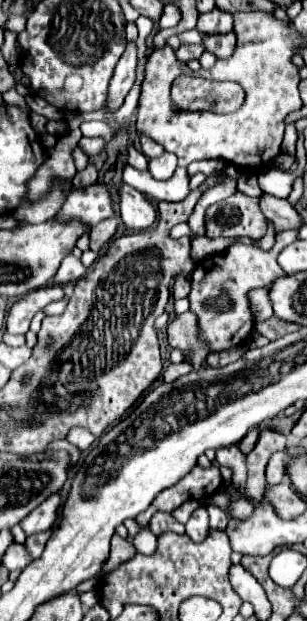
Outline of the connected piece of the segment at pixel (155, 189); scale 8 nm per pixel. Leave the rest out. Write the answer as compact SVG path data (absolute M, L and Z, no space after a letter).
M125 165L123 181L137 187L141 193L157 201L183 201L189 195L189 173L185 167L177 167L171 179L157 181L149 173L143 173L143 171L133 169L131 165Z

